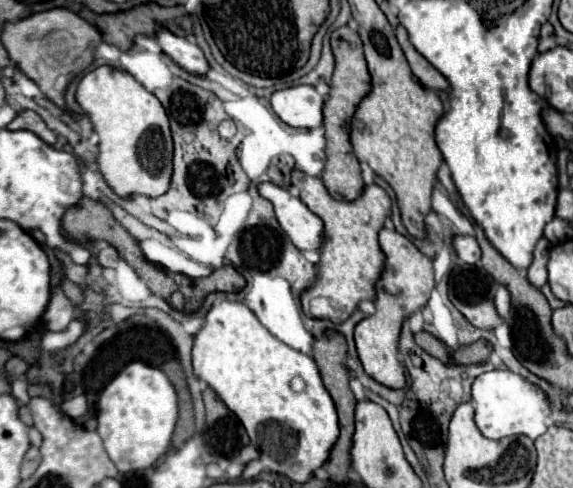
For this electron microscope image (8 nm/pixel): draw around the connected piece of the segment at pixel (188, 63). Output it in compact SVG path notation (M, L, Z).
M158 29L154 33L156 43L162 47L162 51L182 69L186 69L192 75L204 75L208 71L208 61L204 57L204 53L200 51L200 47L184 37L178 37L174 33L170 33L168 29Z

